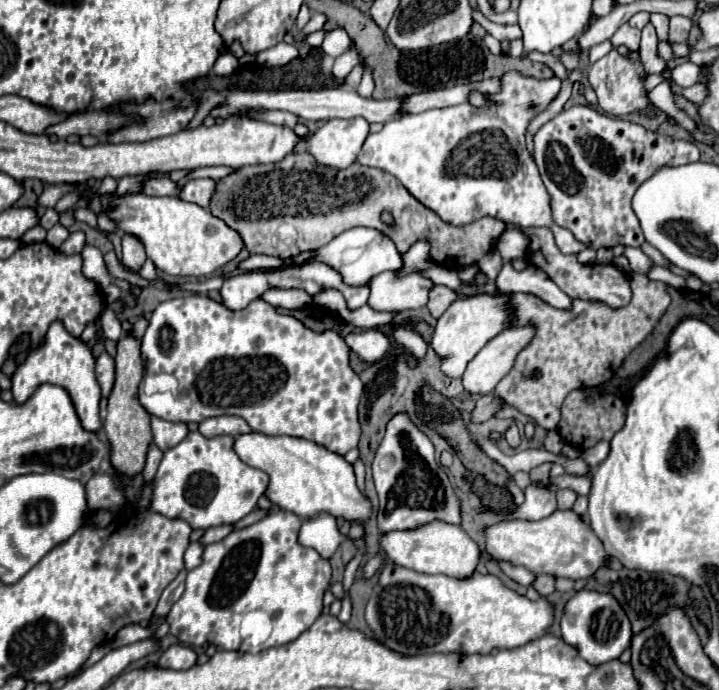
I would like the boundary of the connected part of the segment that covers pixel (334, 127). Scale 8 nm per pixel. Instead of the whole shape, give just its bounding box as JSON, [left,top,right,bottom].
[294,117,369,169]

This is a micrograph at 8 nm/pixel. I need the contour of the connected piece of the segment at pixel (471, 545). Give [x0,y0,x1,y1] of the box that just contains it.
[380,519,480,577]

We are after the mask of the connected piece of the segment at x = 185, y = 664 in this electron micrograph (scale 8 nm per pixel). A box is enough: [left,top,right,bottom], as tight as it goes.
[158,645,196,669]

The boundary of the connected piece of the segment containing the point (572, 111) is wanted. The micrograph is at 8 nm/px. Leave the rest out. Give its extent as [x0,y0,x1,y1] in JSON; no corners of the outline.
[534,105,700,249]

